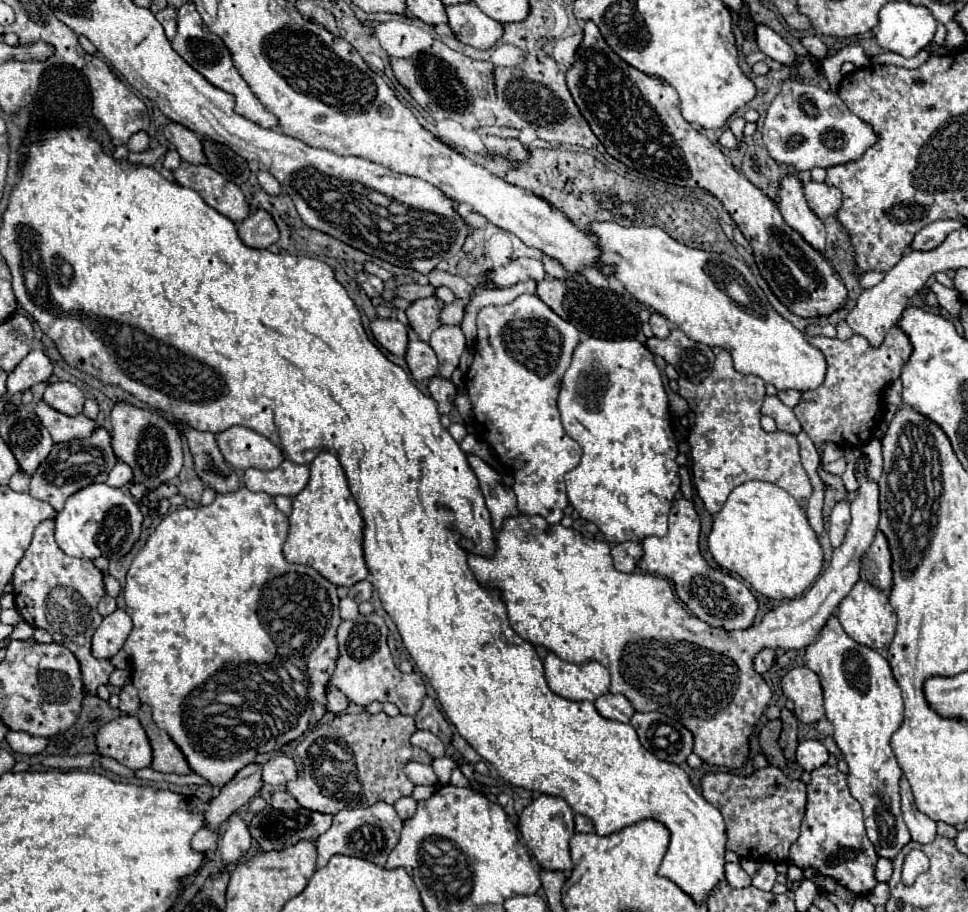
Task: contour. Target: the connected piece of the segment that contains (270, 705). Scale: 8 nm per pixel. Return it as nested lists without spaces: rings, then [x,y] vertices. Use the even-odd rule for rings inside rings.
[[[241,487],[231,493],[219,493],[211,505],[199,507],[183,507],[163,517],[163,521],[149,535],[143,549],[135,555],[125,581],[125,611],[133,619],[133,631],[127,637],[123,651],[131,661],[131,681],[139,691],[141,703],[147,703],[153,709],[153,721],[157,727],[169,733],[169,737],[179,745],[183,755],[187,757],[193,773],[211,781],[213,791],[217,793],[221,785],[225,785],[239,769],[253,761],[259,753],[279,751],[285,743],[301,737],[313,719],[319,719],[327,711],[327,685],[335,671],[339,659],[337,645],[337,627],[341,623],[339,617],[339,597],[337,587],[329,583],[323,575],[319,575],[311,567],[289,565],[283,557],[283,543],[287,539],[289,519],[277,511],[275,501],[267,493],[253,493],[247,487]]]

